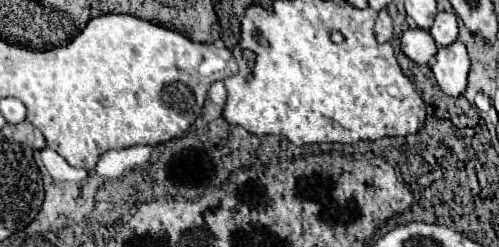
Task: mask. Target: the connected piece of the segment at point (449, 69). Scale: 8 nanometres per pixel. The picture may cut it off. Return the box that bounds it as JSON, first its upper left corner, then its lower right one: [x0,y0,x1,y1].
[433,41,469,95]

